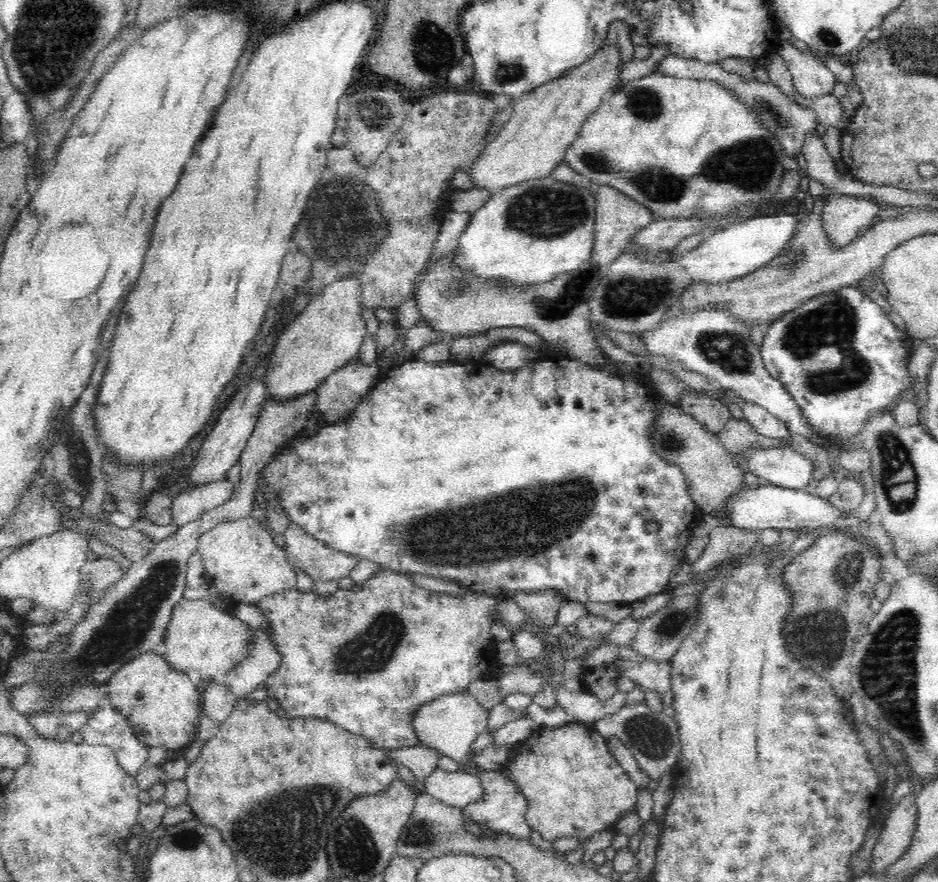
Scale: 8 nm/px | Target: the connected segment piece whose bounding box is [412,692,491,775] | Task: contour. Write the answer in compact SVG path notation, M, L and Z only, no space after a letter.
M455 692L436 698L433 702L425 705L414 716L412 725L416 729L420 742L438 749L443 755L449 756L466 773L479 775L484 770L480 766L472 765L468 759L466 760L466 756L468 756L471 744L486 730L490 713L480 702L474 699L472 694Z

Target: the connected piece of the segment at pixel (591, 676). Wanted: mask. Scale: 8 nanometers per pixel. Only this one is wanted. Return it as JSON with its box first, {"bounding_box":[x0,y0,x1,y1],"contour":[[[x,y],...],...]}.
{"bounding_box":[581,663,622,703],"contour":[[[606,663],[599,667],[590,667],[581,674],[582,688],[584,693],[596,697],[600,703],[611,700],[620,692],[618,680],[622,678],[622,669],[618,663]]]}

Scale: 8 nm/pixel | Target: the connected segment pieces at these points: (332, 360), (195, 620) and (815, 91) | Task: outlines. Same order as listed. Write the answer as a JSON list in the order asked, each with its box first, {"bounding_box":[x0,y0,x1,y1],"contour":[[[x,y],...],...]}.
[{"bounding_box":[263,276,368,402],"contour":[[[352,276],[324,286],[318,297],[314,297],[304,310],[286,327],[278,338],[274,352],[268,360],[268,368],[263,376],[265,396],[275,402],[295,400],[300,394],[316,391],[325,378],[343,368],[346,363],[359,358],[362,339],[366,336],[366,317],[368,314],[359,309],[359,284]]]},{"bounding_box":[160,599,250,682],"contour":[[[183,599],[172,610],[160,647],[165,664],[188,676],[196,672],[201,682],[224,682],[223,676],[246,655],[250,642],[248,626],[236,616],[203,600]]]},{"bounding_box":[778,42,837,98],"contour":[[[784,42],[778,53],[784,57],[788,65],[797,96],[818,98],[833,94],[837,84],[836,76],[821,59],[802,54]]]}]

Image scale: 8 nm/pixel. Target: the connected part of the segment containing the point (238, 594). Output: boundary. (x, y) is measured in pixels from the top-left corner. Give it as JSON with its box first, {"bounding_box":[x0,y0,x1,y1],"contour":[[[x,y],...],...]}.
{"bounding_box":[197,513,297,605],"contour":[[[250,513],[236,520],[222,519],[198,537],[197,552],[205,569],[205,582],[214,586],[223,599],[255,605],[260,598],[294,590],[297,576],[294,566],[289,562],[282,543],[273,539],[264,523],[258,522]]]}

